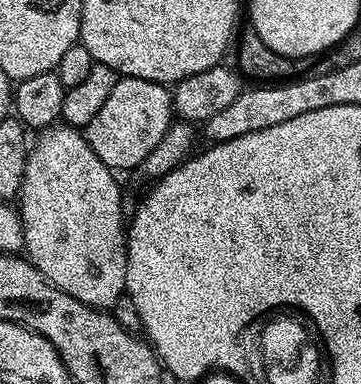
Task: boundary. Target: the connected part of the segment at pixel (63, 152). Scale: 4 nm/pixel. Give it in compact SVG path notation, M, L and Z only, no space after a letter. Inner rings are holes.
M55 124L53 126L47 126L35 138L38 139L35 142L33 139L32 145L29 147L26 155L24 176L22 177L22 188L20 191L20 199L22 198L20 215L22 225L24 226L23 240L25 242L25 257L52 285L60 288L64 292L68 292L68 296L72 296L84 304L93 306L95 310L109 311L116 304L117 298L126 293L126 231L128 226L124 218L122 222L122 190L118 187L117 180L114 179L117 178L115 171L111 170L109 166L106 166L104 160L100 160L100 156L96 156L96 152L92 152L85 133L81 129L65 124Z

